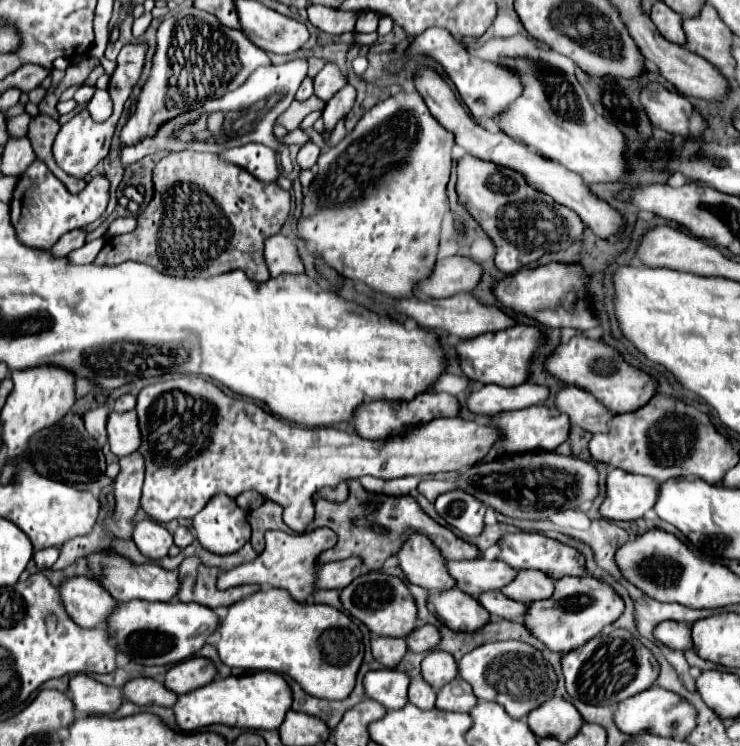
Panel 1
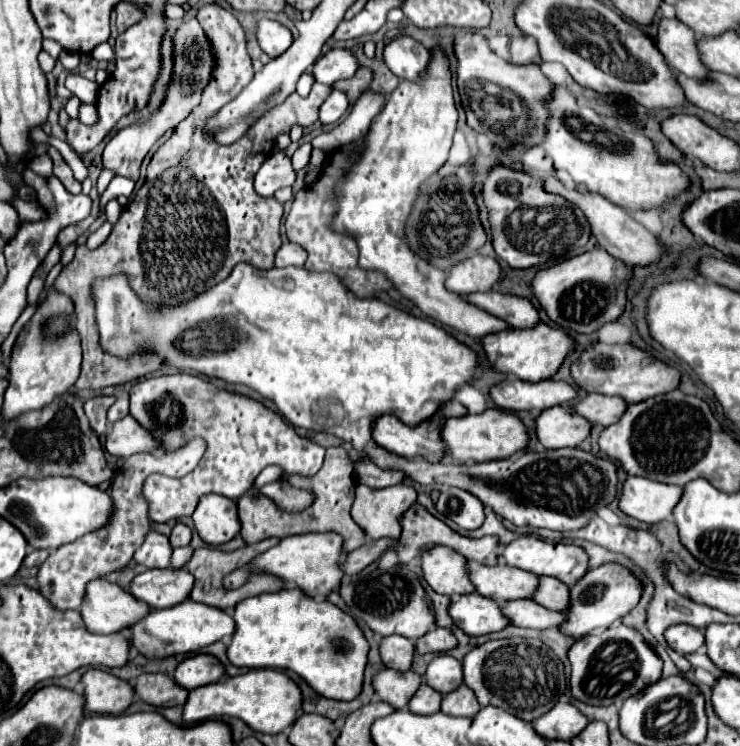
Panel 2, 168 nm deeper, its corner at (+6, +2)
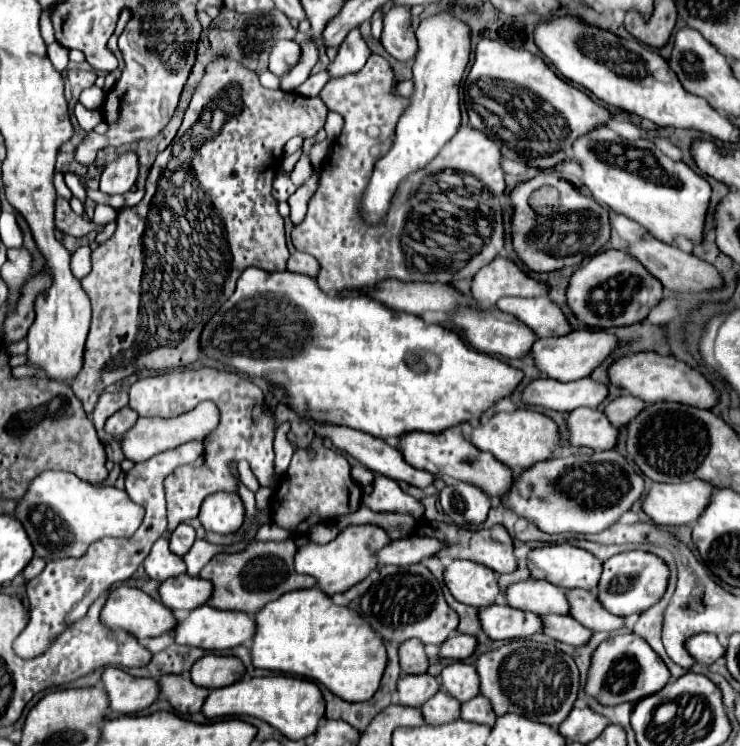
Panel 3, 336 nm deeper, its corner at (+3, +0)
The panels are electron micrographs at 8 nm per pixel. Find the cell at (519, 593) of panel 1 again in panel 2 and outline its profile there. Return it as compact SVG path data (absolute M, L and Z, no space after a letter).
M540 577L540 585L538 585L538 593L534 595L534 601L540 603L546 609L552 611L566 611L570 605L570 587L554 577Z

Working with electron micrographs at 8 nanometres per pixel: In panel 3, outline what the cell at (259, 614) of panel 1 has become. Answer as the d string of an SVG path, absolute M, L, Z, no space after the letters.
M311 587L311 589L299 589L299 591L289 591L281 595L279 599L267 603L261 611L255 613L255 625L257 629L255 629L253 645L251 645L251 663L255 667L281 671L281 673L293 673L311 681L319 681L333 695L351 703L369 701L379 689L379 681L387 663L383 641L375 635L369 623L365 623L363 617L359 617L349 607L335 605L329 597L325 597L321 589Z

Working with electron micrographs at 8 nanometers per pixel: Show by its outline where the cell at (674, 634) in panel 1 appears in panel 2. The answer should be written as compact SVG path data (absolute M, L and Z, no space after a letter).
M672 625L664 635L666 635L668 645L680 655L696 653L706 641L704 631L698 627L690 627L690 625Z

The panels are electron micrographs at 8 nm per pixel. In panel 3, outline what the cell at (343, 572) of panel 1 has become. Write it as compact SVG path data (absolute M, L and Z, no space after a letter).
M411 535L409 539L397 539L387 543L377 551L377 565L413 565L425 557L433 557L445 543L433 537L417 537Z

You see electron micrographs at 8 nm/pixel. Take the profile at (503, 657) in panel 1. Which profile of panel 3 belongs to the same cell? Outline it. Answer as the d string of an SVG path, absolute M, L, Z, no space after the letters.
M515 639L507 645L479 655L475 669L481 679L481 695L491 701L497 715L515 713L529 721L551 725L553 729L569 715L579 691L579 669L571 655L559 651L553 643L535 643Z

